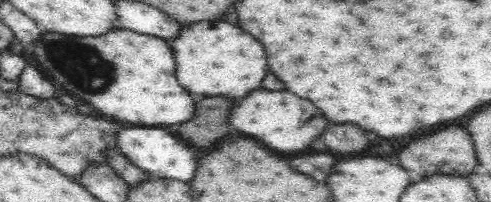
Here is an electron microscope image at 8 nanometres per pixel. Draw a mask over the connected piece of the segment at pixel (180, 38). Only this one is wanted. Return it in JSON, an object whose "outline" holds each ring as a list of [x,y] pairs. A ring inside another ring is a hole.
{"outline":[[[216,19],[179,26],[174,41],[169,44],[175,63],[175,76],[184,91],[206,97],[222,95],[228,99],[238,99],[248,91],[258,89],[266,73],[266,55],[252,35]]]}

